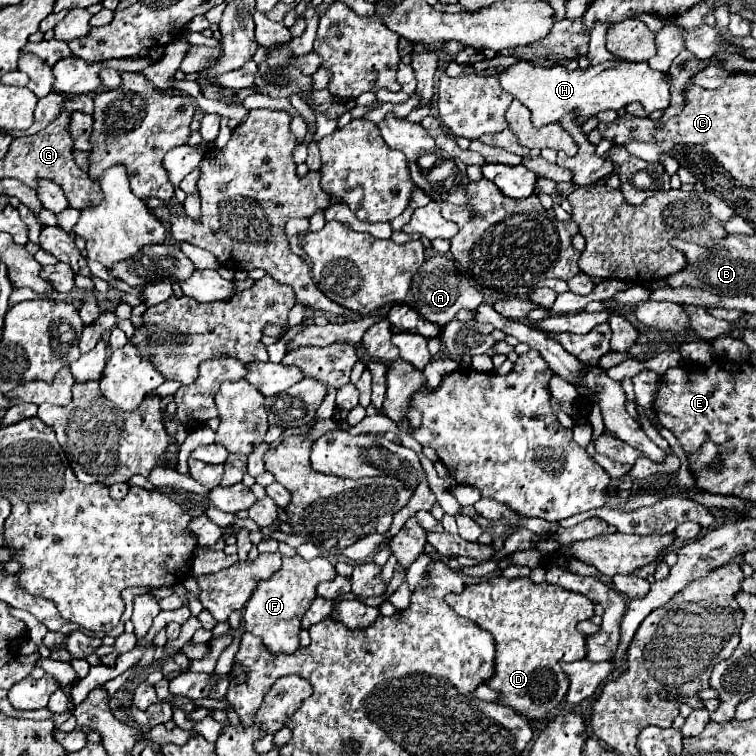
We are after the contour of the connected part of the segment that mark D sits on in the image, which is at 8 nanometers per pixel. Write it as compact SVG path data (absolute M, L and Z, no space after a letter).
M491 577L487 581L467 585L461 593L449 593L445 601L457 615L475 621L479 627L487 629L497 641L495 671L493 677L485 681L487 687L499 693L495 703L511 707L515 713L531 721L547 719L561 705L569 687L569 679L567 673L563 671L563 663L571 663L585 657L585 639L577 631L577 623L593 615L593 601L587 599L585 595L565 591L559 585L551 585L551 583L537 585L529 577L527 579Z

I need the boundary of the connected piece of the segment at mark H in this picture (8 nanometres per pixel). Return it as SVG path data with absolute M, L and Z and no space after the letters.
M521 61L509 67L499 77L501 77L503 89L513 93L515 99L519 99L523 105L531 109L531 121L535 127L547 125L551 121L559 121L569 113L579 117L591 117L605 109L621 111L633 101L641 103L647 113L665 111L671 101L667 75L651 69L649 63L605 61L599 65L591 65L587 69L581 69L581 67L567 69L565 65L539 67L539 65Z

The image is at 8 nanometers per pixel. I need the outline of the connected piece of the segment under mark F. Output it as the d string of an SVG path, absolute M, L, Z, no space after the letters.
M301 555L283 557L281 569L271 579L261 581L251 599L247 601L247 607L243 609L243 627L249 633L261 637L271 653L295 651L299 647L301 617L311 601L317 597L315 587L321 581L331 581L335 577L335 565L327 557L315 557L311 561L305 561Z

